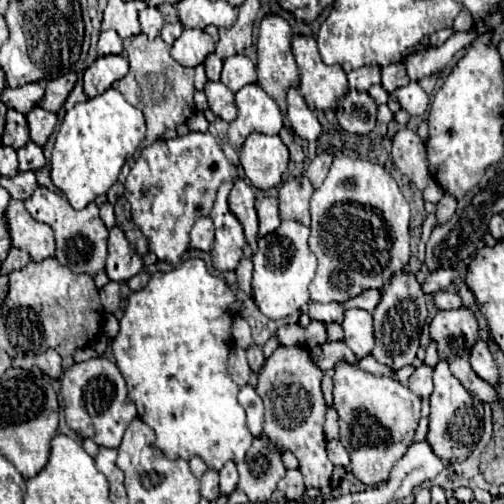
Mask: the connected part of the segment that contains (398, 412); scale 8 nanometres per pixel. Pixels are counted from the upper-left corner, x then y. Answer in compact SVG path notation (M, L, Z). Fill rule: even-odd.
M345 362L335 366L333 386L333 406L339 412L341 444L349 452L351 472L367 486L387 482L395 462L403 458L413 444L417 422L421 418L421 400L397 380L361 372Z

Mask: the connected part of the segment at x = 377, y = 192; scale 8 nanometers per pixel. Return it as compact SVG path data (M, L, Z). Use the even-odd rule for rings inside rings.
M339 156L333 160L325 182L311 196L311 236L309 246L319 258L319 270L309 284L311 302L345 302L367 288L381 290L395 272L409 262L409 202L403 198L395 178L379 164L363 158Z

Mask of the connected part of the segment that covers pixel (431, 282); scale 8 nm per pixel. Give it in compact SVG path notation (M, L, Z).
M441 268L441 270L435 270L427 276L427 282L423 284L423 292L439 292L439 290L445 290L449 288L457 278L457 272L453 268Z

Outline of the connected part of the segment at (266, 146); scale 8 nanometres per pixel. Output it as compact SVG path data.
M251 134L245 140L239 156L247 178L259 190L277 186L289 164L289 150L283 140L267 134Z

